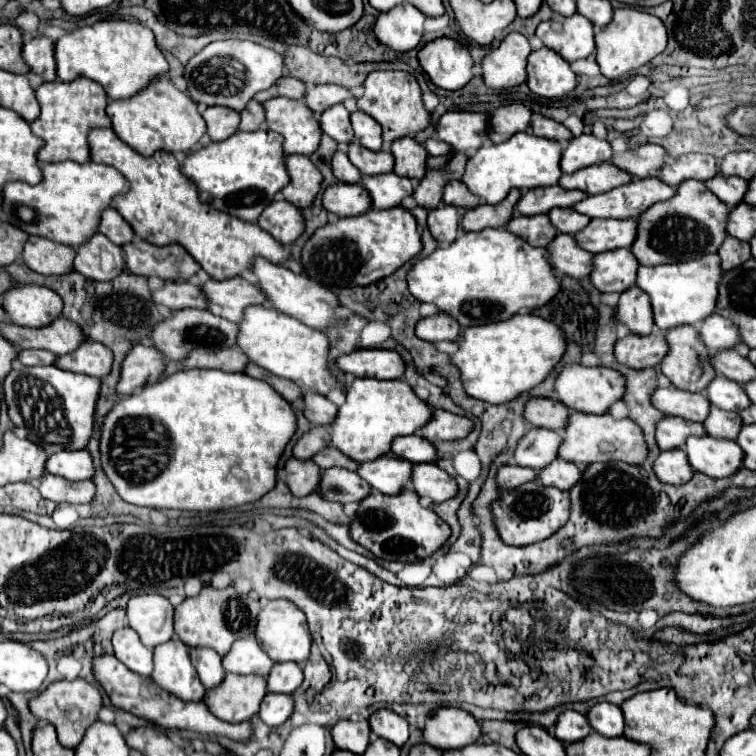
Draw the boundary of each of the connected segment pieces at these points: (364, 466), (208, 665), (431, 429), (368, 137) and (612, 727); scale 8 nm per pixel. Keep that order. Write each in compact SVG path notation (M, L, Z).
M392 452L372 462L362 462L358 474L382 494L400 494L412 480L412 462L394 456Z
M190 648L190 660L206 690L218 686L224 680L226 672L222 668L222 658L212 648Z
M434 410L434 418L424 428L420 428L420 434L432 444L436 444L444 440L466 438L472 430L474 430L474 422L470 418L446 410Z
M356 110L350 116L350 120L352 120L352 128L354 128L354 134L356 134L356 140L364 148L368 148L368 150L380 150L382 148L382 136L380 136L382 128L372 116Z
M596 702L586 716L592 730L602 736L620 736L624 730L624 714L610 702Z

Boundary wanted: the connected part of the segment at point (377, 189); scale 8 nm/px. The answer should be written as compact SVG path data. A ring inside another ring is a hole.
M380 174L380 176L362 176L362 186L370 192L372 204L380 210L400 206L406 196L412 194L412 180L398 174Z

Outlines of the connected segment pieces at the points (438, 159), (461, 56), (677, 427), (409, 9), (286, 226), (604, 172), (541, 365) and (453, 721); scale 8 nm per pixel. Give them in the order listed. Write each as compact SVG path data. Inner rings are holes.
M452 150L444 156L430 156L426 164L426 176L420 180L420 184L414 190L414 198L418 206L424 208L438 208L442 202L442 190L448 180L460 180L464 174L468 156L464 152Z
M452 38L426 42L418 52L418 62L438 88L458 90L472 80L472 56Z
M666 416L656 426L656 440L660 450L680 448L684 446L688 436L706 436L706 430L702 424L678 416Z
M408 2L394 6L388 12L380 12L374 22L374 34L380 44L396 52L412 50L420 44L424 34L426 16Z
M278 200L262 212L258 226L270 232L278 242L292 244L304 232L304 218L300 208L292 206L286 200Z
M604 162L604 164L594 164L588 168L582 168L574 174L562 174L560 186L568 188L568 190L576 188L586 194L600 194L600 192L608 192L616 186L628 184L630 180L632 180L632 174L620 170L618 166L612 166L612 162Z
M516 314L510 320L482 324L462 330L460 350L452 354L452 362L462 372L462 382L472 398L504 404L520 394L540 386L566 352L562 330L534 314Z
M440 706L426 718L422 734L426 744L438 750L454 750L480 742L482 728L472 714L460 708Z

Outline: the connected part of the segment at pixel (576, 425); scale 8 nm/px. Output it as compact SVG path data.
M572 412L568 426L562 432L564 442L558 450L560 458L574 462L574 464L594 464L594 462L626 462L626 464L640 464L648 456L648 446L644 442L640 426L636 422L624 418L616 420L610 414L584 414L584 412Z

